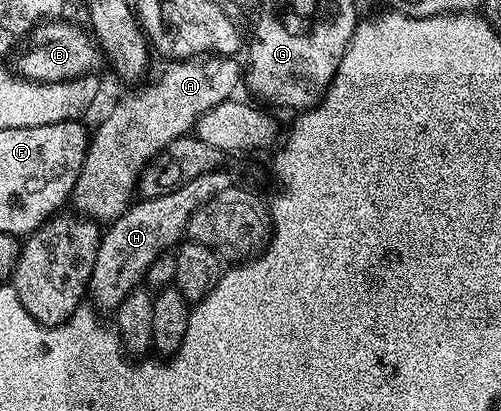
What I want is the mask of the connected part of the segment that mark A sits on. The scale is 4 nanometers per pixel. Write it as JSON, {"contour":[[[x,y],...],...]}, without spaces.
{"contour":[[[206,54],[191,60],[170,60],[164,65],[166,68],[150,84],[142,83],[137,86],[142,88],[137,88],[134,92],[126,91],[115,106],[115,110],[96,125],[97,129],[95,127],[92,129],[83,170],[73,187],[71,204],[77,207],[74,209],[80,215],[88,216],[90,220],[98,222],[118,220],[134,199],[137,179],[149,162],[180,136],[190,135],[199,117],[207,110],[219,106],[236,93],[233,91],[236,90],[237,84],[239,88],[243,80],[243,68],[242,65],[237,65],[237,62],[232,56],[216,54]]]}

